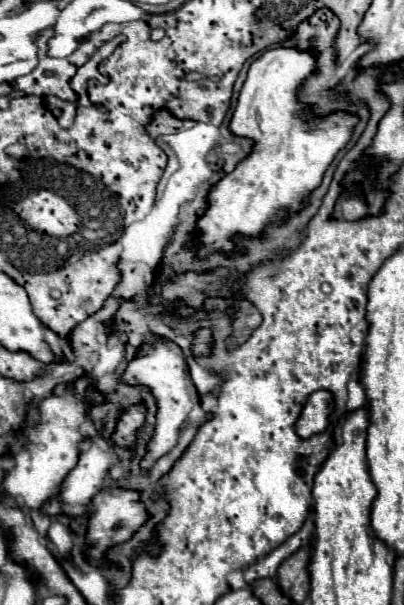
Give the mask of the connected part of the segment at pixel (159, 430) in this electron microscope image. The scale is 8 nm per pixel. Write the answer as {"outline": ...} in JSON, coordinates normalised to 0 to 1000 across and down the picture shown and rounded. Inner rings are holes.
{"outline":[[[381,569],[381,572],[356,572],[347,592],[332,592],[317,602],[312,615],[307,615],[307,628],[312,631],[322,631],[322,635],[366,635],[371,645],[376,645],[376,651],[386,655],[386,668],[391,668],[386,717],[371,727],[366,750],[351,760],[351,774],[376,770],[391,757],[411,754],[441,734],[446,701],[465,691],[465,684],[475,678],[470,635],[465,635],[465,621],[455,615],[455,598],[460,598],[455,585],[421,579],[411,569]]]}

